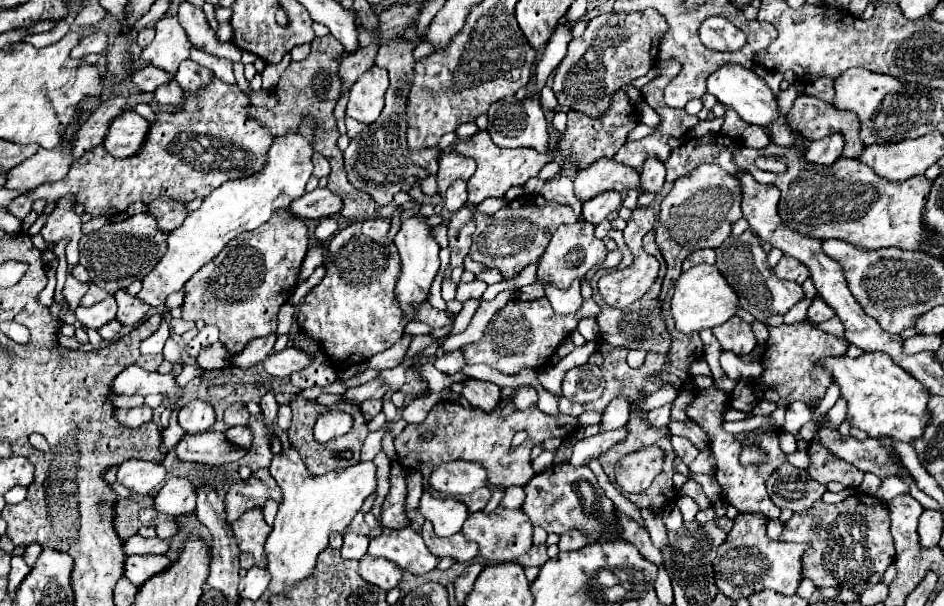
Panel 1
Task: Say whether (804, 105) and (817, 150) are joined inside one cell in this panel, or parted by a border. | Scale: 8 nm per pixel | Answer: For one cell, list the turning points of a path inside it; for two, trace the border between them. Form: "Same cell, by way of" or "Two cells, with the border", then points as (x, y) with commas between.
Two cells, with the border (804, 139), (818, 140), (823, 139), (825, 136), (832, 135), (832, 133), (840, 132), (845, 137), (845, 147), (842, 156)

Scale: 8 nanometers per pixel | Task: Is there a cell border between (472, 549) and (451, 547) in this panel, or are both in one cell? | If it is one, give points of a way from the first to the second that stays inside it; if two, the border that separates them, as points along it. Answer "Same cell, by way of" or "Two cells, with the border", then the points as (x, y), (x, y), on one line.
Same cell, by way of (462, 552)

